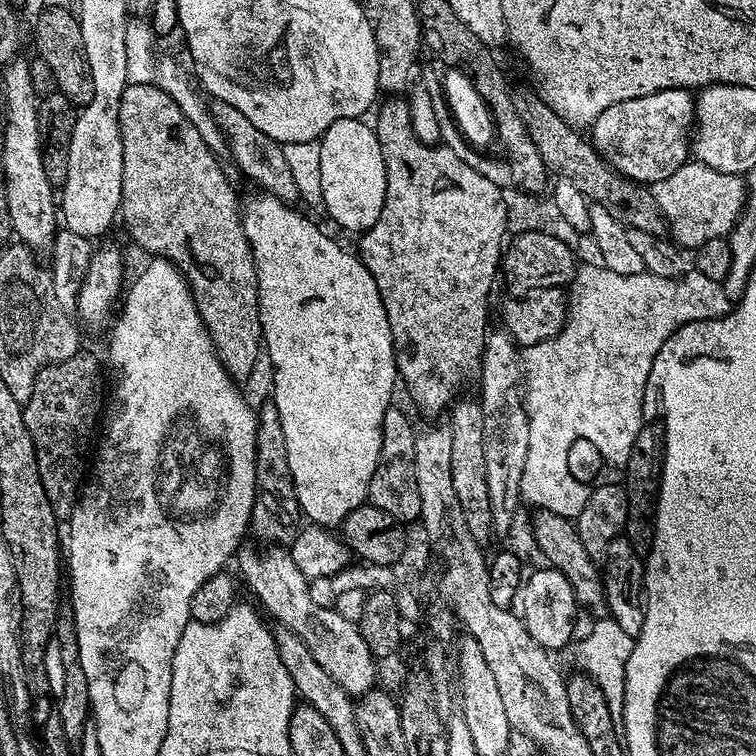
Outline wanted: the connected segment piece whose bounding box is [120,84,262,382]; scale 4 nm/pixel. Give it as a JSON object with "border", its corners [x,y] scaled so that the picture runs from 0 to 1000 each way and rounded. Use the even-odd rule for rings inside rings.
{"border":[[[171,111],[161,124],[160,130],[160,183],[161,183],[161,257],[159,280],[161,291],[169,300],[169,307],[175,311],[175,317],[185,328],[201,333],[202,340],[226,344],[231,349],[233,356],[242,362],[247,370],[257,399],[262,405],[262,415],[267,421],[267,426],[272,431],[275,444],[280,450],[280,456],[286,460],[286,468],[296,481],[296,487],[304,493],[308,503],[321,505],[328,496],[339,487],[339,480],[347,476],[347,440],[344,438],[344,385],[341,384],[341,368],[339,366],[339,348],[333,340],[331,331],[331,320],[325,312],[323,303],[323,292],[320,290],[320,265],[312,261],[312,254],[307,250],[307,243],[302,239],[298,218],[286,210],[284,204],[275,197],[275,187],[271,176],[265,176],[262,171],[254,165],[254,159],[247,153],[245,144],[225,130],[225,124],[220,124],[205,112],[177,112]]]}

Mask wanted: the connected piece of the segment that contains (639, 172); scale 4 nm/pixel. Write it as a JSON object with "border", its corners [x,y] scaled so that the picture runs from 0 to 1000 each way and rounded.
{"border":[[[882,116],[817,140],[802,140],[780,165],[783,194],[812,226],[853,246],[874,243],[913,212],[913,171],[918,164],[918,127],[907,116]]]}

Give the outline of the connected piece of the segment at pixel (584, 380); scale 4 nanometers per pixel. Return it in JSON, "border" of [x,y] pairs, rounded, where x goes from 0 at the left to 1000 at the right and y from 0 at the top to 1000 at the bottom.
{"border":[[[788,347],[769,348],[763,353],[750,393],[751,419],[746,422],[742,439],[697,462],[690,471],[690,512],[693,541],[701,558],[701,590],[698,615],[688,639],[688,660],[694,668],[705,667],[705,673],[716,677],[761,685],[767,681],[770,669],[775,669],[780,646],[754,627],[750,602],[755,587],[765,581],[779,582],[806,615],[810,612],[815,622],[823,622],[828,611],[833,611],[839,579],[844,579],[844,569],[854,558],[852,519],[858,517],[860,484],[870,463],[876,463],[876,452],[905,429],[959,418],[968,411],[971,402],[960,394],[956,376],[919,357],[888,370],[854,358],[812,362],[812,357]]]}

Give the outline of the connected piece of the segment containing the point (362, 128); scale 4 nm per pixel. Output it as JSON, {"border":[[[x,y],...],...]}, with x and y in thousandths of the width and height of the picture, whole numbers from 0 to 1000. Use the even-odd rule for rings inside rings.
{"border":[[[475,155],[447,157],[430,172],[421,188],[425,197],[427,276],[450,300],[470,310],[485,306],[500,291],[511,259],[509,209],[505,208],[504,189],[496,171],[481,161]]]}

